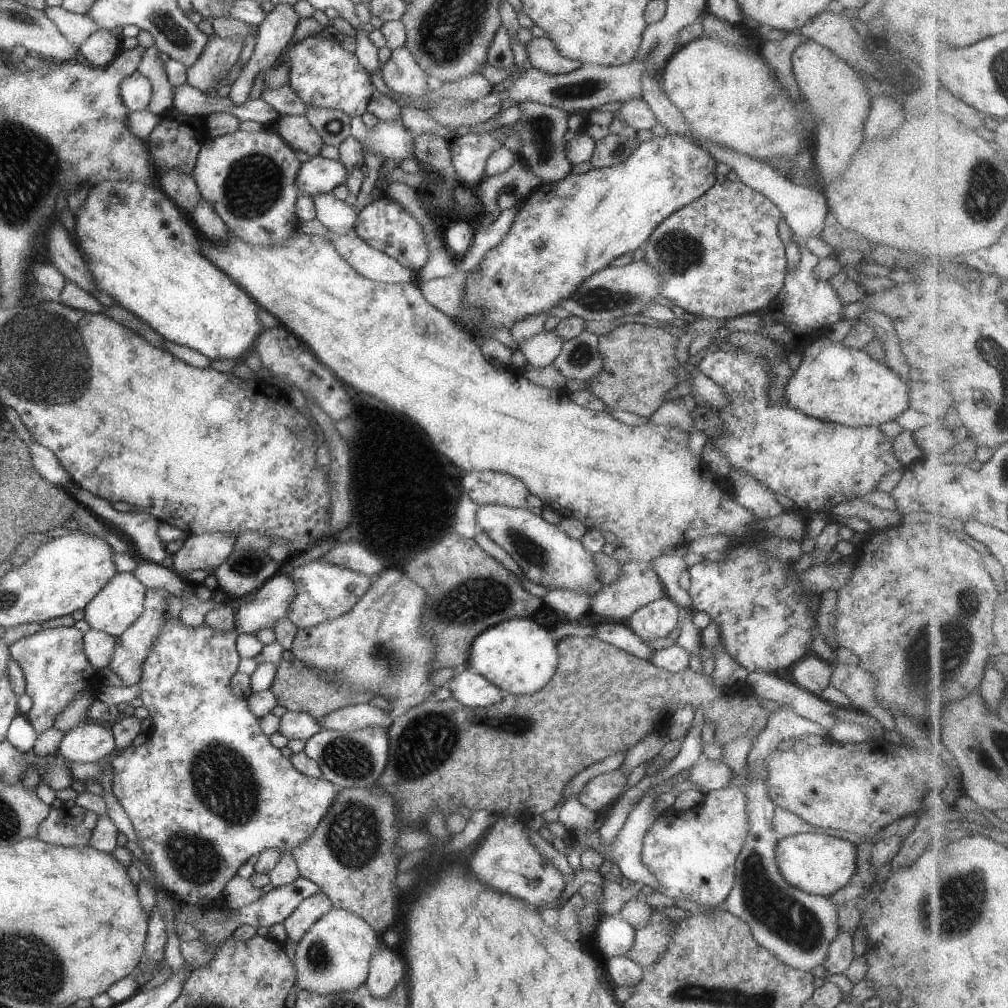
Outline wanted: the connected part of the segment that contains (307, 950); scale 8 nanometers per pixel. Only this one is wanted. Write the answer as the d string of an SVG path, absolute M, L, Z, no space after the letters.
M332 907L328 914L323 914L296 944L294 965L296 969L297 990L310 994L338 994L354 990L366 982L370 970L372 954L383 945L380 934L359 914L346 909Z

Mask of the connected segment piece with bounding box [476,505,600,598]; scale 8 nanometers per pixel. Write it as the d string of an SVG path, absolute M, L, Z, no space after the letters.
M484 505L478 507L476 522L477 530L484 531L506 550L530 582L544 586L549 591L576 590L588 594L590 598L594 596L590 595L590 584L600 582L594 553L588 552L581 540L568 536L557 525L546 522L542 515L532 513L529 508Z

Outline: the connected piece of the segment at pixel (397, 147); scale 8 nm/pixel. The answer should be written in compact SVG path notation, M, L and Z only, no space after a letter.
M401 116L400 120L379 120L374 128L368 128L360 117L351 117L350 126L351 135L362 144L363 150L368 148L370 152L382 156L384 162L386 160L398 160L400 166L406 158L414 158L414 134L406 128L405 124L402 124Z

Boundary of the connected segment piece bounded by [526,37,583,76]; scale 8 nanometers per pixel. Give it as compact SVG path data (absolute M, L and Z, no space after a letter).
M534 37L526 44L530 64L534 69L546 72L546 74L566 75L583 66L579 61L564 58L556 49L554 42L547 37Z

